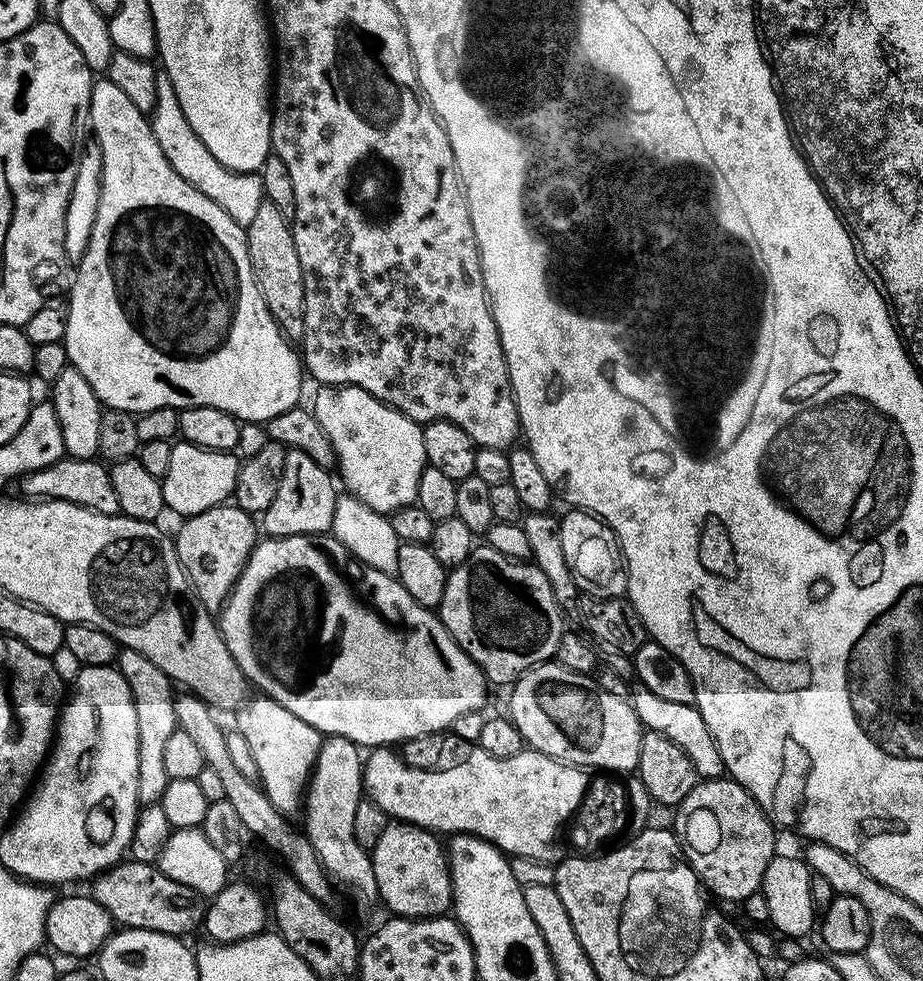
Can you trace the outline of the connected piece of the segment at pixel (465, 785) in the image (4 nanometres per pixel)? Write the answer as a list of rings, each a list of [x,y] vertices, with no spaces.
[[[436,734],[428,738],[419,740],[405,740],[402,747],[376,746],[365,757],[364,770],[367,781],[376,788],[374,799],[377,804],[384,808],[384,813],[393,821],[403,822],[405,824],[417,824],[419,828],[427,828],[437,834],[463,834],[469,836],[481,836],[483,840],[490,840],[501,852],[512,858],[521,860],[536,860],[540,864],[552,866],[552,848],[548,848],[548,836],[552,836],[552,828],[556,828],[556,820],[560,820],[560,816],[564,816],[564,812],[568,812],[568,808],[572,808],[572,804],[576,804],[576,796],[580,796],[581,790],[586,790],[590,779],[589,773],[583,768],[577,768],[574,764],[563,764],[560,760],[550,758],[541,752],[525,750],[514,754],[514,758],[494,758],[490,754],[486,754],[486,750],[480,752],[472,752],[472,748],[468,748],[470,740],[463,740],[451,734]]]

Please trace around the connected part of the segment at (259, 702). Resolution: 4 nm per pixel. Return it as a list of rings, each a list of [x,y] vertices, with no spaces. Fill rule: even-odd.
[[[263,694],[249,699],[239,709],[238,731],[244,735],[250,746],[250,754],[256,759],[259,783],[270,802],[279,812],[292,814],[301,807],[306,795],[312,767],[316,765],[318,750],[322,743],[322,733],[310,726],[302,718],[290,714],[279,702]]]

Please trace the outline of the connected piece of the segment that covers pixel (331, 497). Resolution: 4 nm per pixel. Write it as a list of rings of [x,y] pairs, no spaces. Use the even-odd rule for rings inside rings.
[[[299,450],[288,452],[286,466],[282,470],[282,482],[278,482],[278,494],[274,502],[262,513],[262,532],[265,537],[315,536],[332,532],[338,491],[333,473],[318,466],[310,454]],[[264,520],[264,524],[263,524]]]

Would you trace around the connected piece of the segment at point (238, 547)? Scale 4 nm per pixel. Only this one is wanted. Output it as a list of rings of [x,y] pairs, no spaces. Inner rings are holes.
[[[225,502],[197,516],[187,517],[174,532],[174,543],[180,564],[200,605],[210,613],[219,613],[234,590],[252,549],[258,543],[258,524],[253,513],[244,512],[235,503]]]

